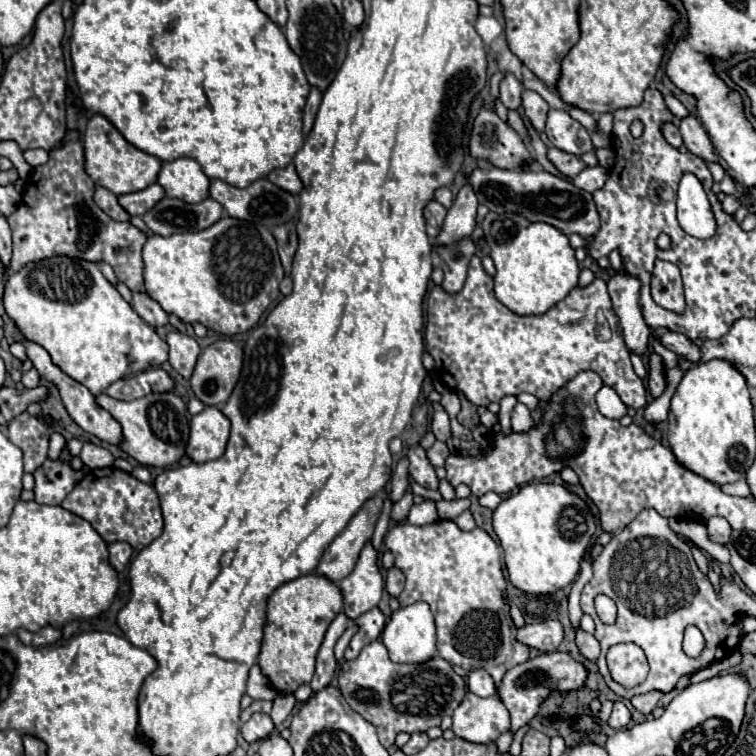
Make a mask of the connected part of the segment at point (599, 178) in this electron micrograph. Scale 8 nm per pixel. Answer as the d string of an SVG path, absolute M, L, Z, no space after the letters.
M595 165L595 167L585 167L575 179L573 179L573 185L587 191L587 193L593 193L597 191L599 187L603 187L603 183L607 181L607 169Z

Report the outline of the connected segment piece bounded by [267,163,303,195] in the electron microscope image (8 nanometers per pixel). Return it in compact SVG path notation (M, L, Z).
M289 163L289 165L283 167L283 169L271 171L267 179L269 179L271 183L275 183L277 187L281 187L283 191L289 191L289 193L293 193L293 195L297 195L297 193L303 189L301 179L299 179L299 175L297 175L293 163Z

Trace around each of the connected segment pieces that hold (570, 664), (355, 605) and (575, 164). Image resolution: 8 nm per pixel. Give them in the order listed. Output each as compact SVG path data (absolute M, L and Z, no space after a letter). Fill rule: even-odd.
M559 651L539 655L535 659L529 659L521 665L509 669L505 673L505 677L501 679L501 683L497 685L497 693L499 693L499 699L503 701L503 705L511 713L510 730L517 733L525 723L529 723L535 717L539 703L549 695L551 689L573 691L583 685L585 677L587 677L587 671L583 669L583 665L577 663L569 653L559 653Z
M371 541L365 543L361 549L359 561L351 575L347 575L339 587L343 593L343 611L349 619L355 619L375 607L383 595L383 579L379 571L379 551L373 547Z
M549 147L547 151L547 159L569 179L573 179L585 165L579 157L571 155L571 153L565 153L565 151L559 151L557 147Z

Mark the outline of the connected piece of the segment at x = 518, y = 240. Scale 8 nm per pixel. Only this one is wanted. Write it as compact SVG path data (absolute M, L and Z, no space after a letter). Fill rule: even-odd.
M487 213L481 223L491 247L491 259L497 267L493 277L495 297L517 315L543 315L563 301L579 281L579 265L567 235L545 223L527 223L511 213Z

